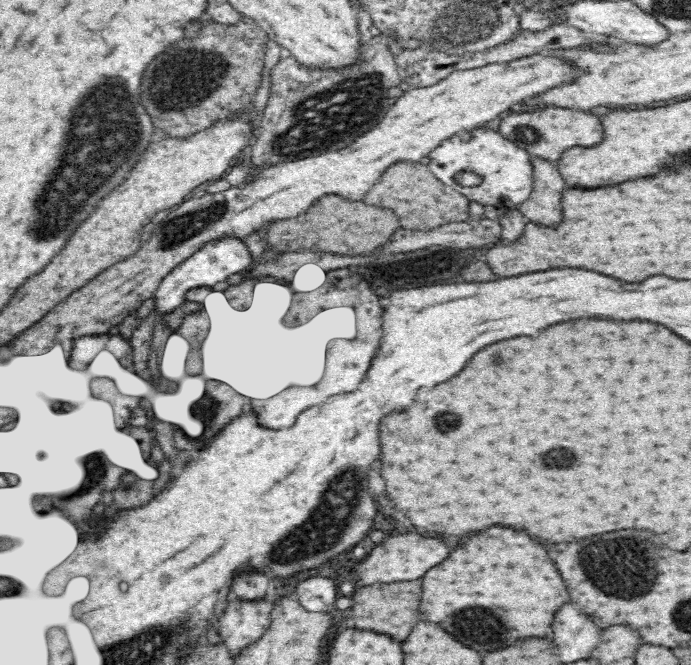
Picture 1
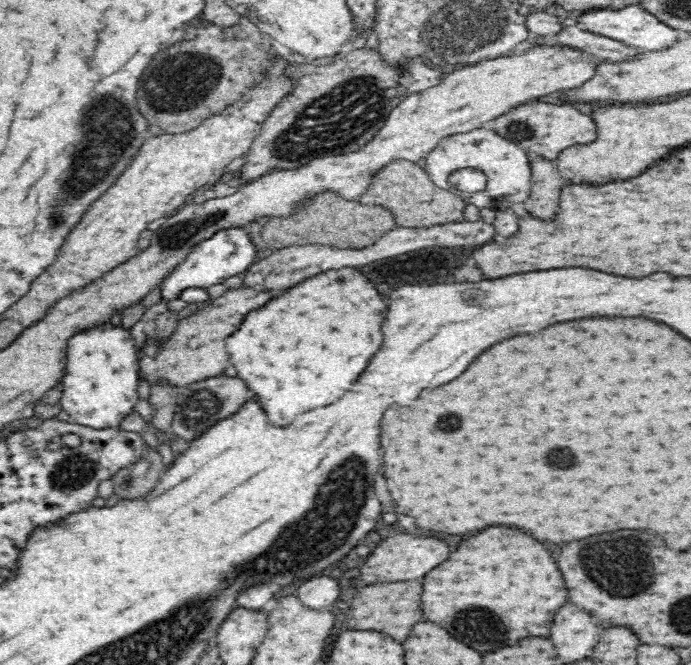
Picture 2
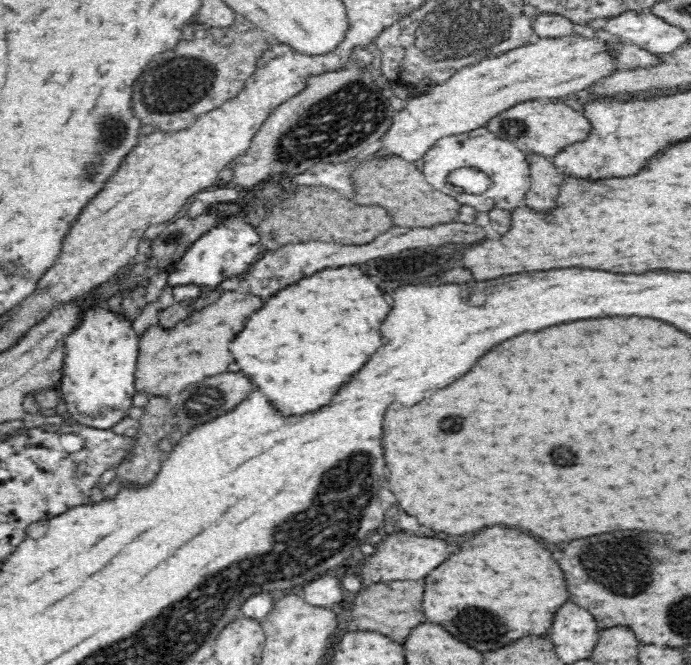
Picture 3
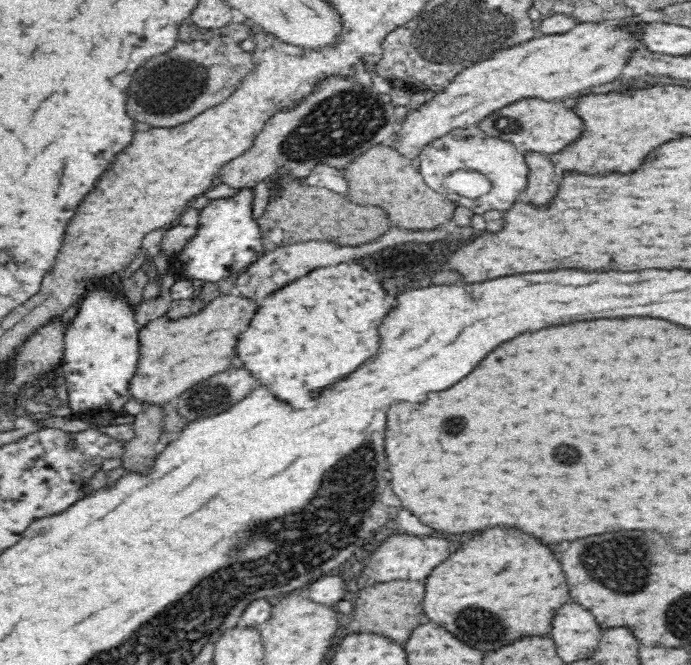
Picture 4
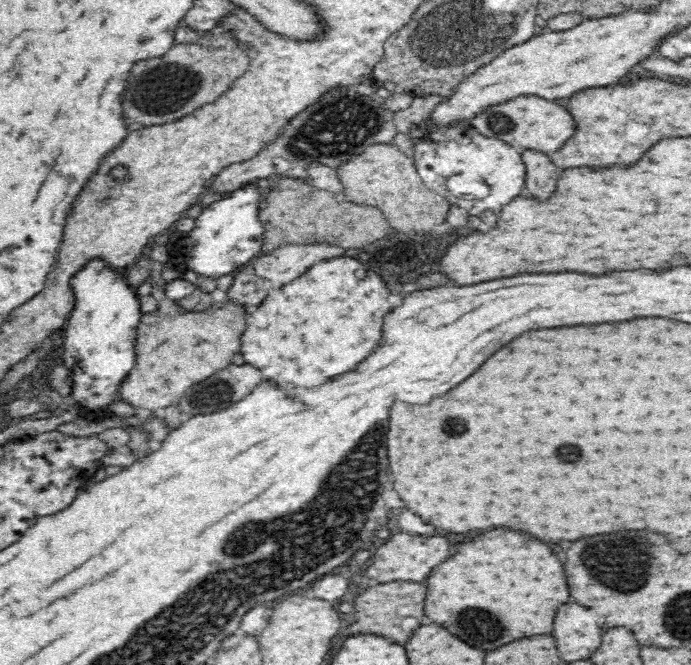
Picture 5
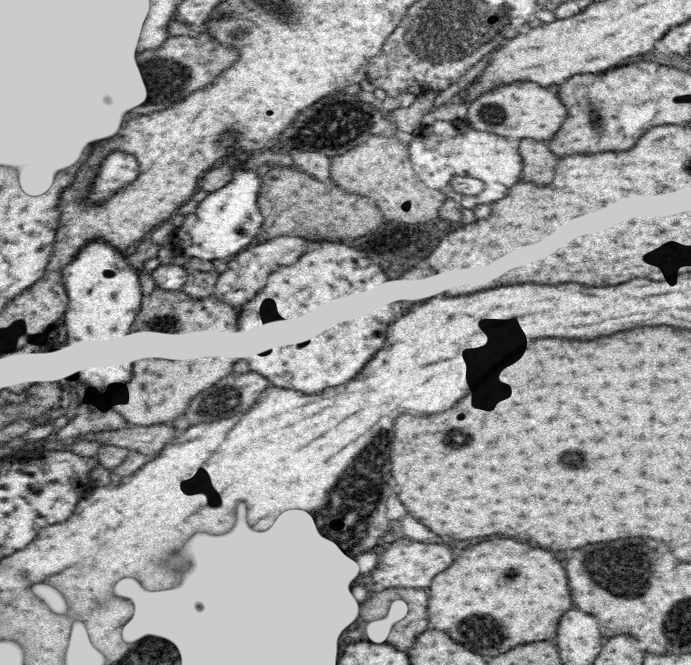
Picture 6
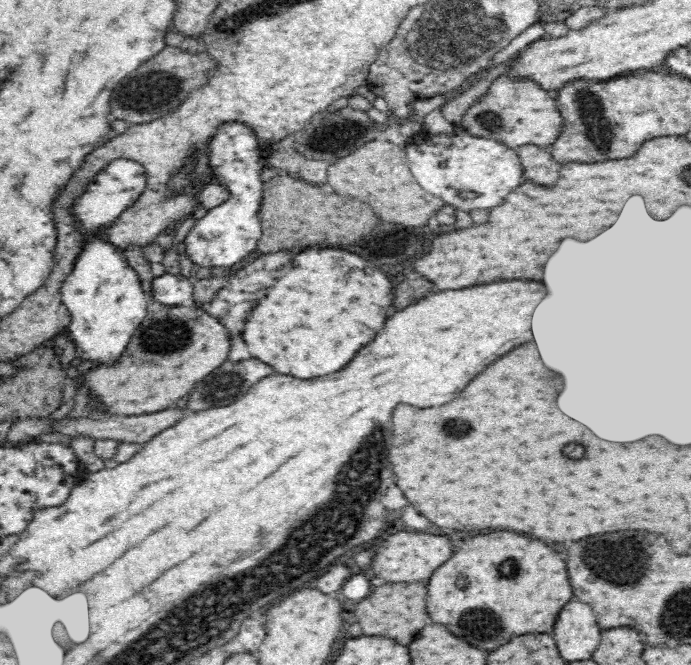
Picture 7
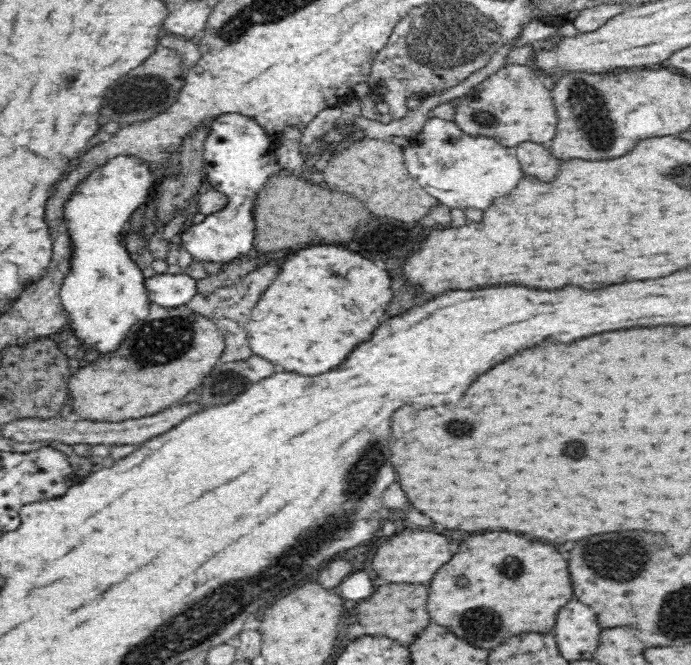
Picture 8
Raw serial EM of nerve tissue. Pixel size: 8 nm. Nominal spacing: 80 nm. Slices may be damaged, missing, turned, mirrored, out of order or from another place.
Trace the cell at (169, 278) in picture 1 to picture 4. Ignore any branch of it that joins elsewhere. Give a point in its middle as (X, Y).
(229, 241)

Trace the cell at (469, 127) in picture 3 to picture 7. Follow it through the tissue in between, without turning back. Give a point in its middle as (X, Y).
(631, 39)

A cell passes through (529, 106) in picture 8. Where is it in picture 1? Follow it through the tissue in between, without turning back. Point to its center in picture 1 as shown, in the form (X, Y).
(549, 135)

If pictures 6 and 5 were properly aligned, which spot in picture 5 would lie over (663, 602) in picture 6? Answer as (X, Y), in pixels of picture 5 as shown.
(661, 594)

